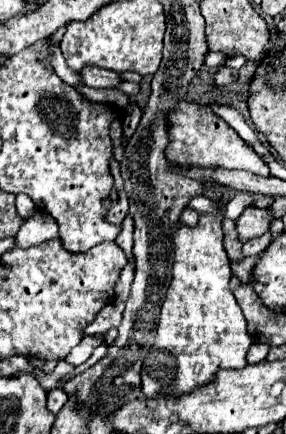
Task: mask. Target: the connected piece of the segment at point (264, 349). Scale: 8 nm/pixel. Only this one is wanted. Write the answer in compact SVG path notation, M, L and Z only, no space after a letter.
M254 342L252 348L248 350L248 364L258 364L258 362L266 360L268 350L270 350L268 344L258 344L258 342Z

